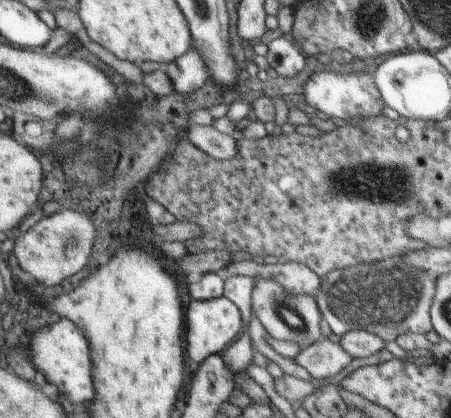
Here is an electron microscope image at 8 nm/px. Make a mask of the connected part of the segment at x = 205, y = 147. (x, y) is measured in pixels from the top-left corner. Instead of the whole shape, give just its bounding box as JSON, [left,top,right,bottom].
[186,124,238,160]

